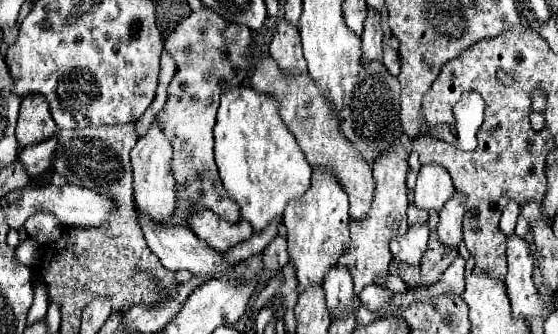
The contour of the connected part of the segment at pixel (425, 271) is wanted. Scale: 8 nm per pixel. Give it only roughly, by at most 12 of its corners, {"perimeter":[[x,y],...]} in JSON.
{"perimeter":[[437,211],[429,213],[431,239],[421,259],[421,285],[435,283],[457,257],[437,237]]}

